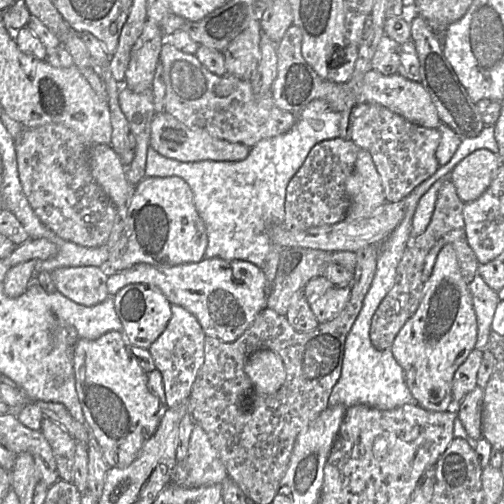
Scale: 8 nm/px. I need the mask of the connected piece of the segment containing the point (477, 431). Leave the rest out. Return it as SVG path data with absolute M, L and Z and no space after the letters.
M476 386L457 405L457 418L463 424L469 437L475 440L482 438L483 401L484 389Z

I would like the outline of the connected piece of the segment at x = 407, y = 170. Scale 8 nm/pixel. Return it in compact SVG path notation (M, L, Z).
M363 103L351 112L350 139L369 151L380 175L386 202L404 200L438 169L436 150L441 140L438 128L425 128L375 103Z

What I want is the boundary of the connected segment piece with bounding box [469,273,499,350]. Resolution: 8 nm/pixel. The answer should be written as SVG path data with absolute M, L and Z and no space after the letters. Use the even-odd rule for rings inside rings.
M478 273L470 283L469 290L478 327L475 349L486 350L489 346L493 318L499 304L498 292L490 288Z

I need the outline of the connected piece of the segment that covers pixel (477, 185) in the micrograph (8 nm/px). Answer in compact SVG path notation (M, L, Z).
M478 149L460 161L450 172L459 198L464 203L478 199L492 183L501 160L488 149Z

